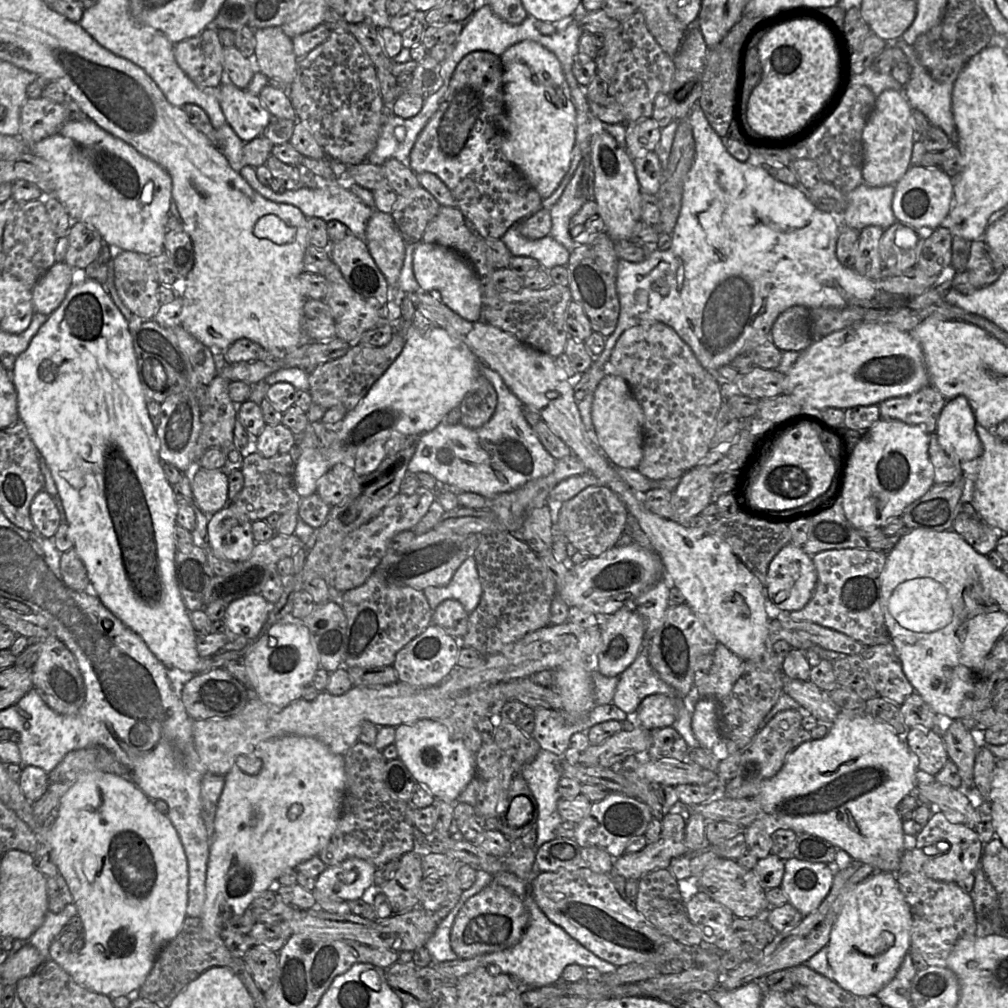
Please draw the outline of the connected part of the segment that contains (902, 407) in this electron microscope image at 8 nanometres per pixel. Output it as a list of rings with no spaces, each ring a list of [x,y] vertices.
[[[933,386],[901,397],[889,398],[879,404],[881,418],[917,425],[928,434],[935,434],[938,418],[947,400]]]

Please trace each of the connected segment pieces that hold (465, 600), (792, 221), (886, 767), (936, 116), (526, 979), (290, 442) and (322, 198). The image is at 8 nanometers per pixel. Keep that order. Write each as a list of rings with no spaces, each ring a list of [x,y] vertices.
[[[469,556],[459,566],[448,585],[444,587],[427,587],[423,593],[433,611],[446,599],[459,601],[470,614],[478,606],[482,587],[476,568],[475,558]]]
[[[698,102],[693,106],[688,119],[695,142],[695,159],[684,181],[681,209],[671,234],[671,246],[665,251],[653,249],[648,258],[639,263],[631,263],[622,259],[618,260],[616,280],[620,306],[618,322],[613,333],[605,338],[604,350],[593,360],[592,367],[608,366],[613,348],[625,330],[647,321],[658,321],[676,331],[680,338],[691,348],[699,363],[709,373],[717,373],[720,367],[730,365],[738,355],[747,354],[752,348],[766,341],[770,337],[776,318],[781,312],[791,306],[802,305],[808,309],[816,307],[843,309],[866,304],[881,292],[875,280],[861,276],[851,268],[844,267],[837,259],[836,245],[841,232],[841,224],[837,218],[816,208],[797,186],[791,186],[778,181],[763,168],[752,166],[733,158],[723,146],[722,138],[710,126]]]
[[[841,710],[835,721],[831,724],[827,735],[818,740],[811,739],[794,749],[786,758],[784,765],[779,772],[770,779],[763,781],[760,791],[755,799],[758,800],[764,812],[775,819],[773,829],[787,828],[798,834],[812,834],[818,836],[838,849],[846,851],[852,860],[869,864],[876,871],[893,872],[896,874],[901,857],[909,846],[902,829],[902,819],[897,812],[898,803],[907,795],[913,794],[920,780],[920,770],[917,768],[915,756],[909,750],[902,736],[898,736],[892,729],[881,722],[876,721],[873,717],[865,714],[863,711]]]
[[[901,37],[898,41],[888,41],[887,47],[898,47],[907,56],[911,67],[911,78],[905,85],[904,96],[912,109],[920,110],[934,126],[941,128],[951,141],[958,142],[958,132],[952,110],[952,92],[954,84],[941,83],[932,78],[921,64],[913,45],[907,44]]]
[[[531,892],[523,897],[523,902],[529,913],[529,923],[522,938],[509,949],[480,955],[488,967],[497,967],[501,972],[530,988],[557,984],[561,981],[564,968],[571,964],[594,967],[602,974],[610,974],[617,970],[615,965],[597,957],[560,926],[554,924],[538,907]]]
[[[282,423],[271,426],[265,424],[256,438],[257,452],[265,458],[292,452],[296,445],[296,435]]]
[[[245,165],[239,172],[243,179],[261,196],[278,203],[291,204],[298,207],[304,215],[309,217],[319,217],[326,222],[338,220],[345,224],[350,233],[365,240],[365,231],[367,222],[373,213],[374,197],[370,189],[361,187],[356,183],[348,185],[320,185],[318,188],[301,187],[298,190],[285,190],[282,193],[276,193],[268,186],[264,186],[257,179],[256,169]]]

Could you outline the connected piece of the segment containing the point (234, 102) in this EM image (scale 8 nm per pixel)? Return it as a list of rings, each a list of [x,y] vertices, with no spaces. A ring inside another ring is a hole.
[[[225,82],[217,89],[217,97],[226,123],[244,143],[262,136],[271,114],[259,96]]]

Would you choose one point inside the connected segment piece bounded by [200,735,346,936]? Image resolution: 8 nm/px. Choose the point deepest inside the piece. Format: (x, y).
(264, 824)

